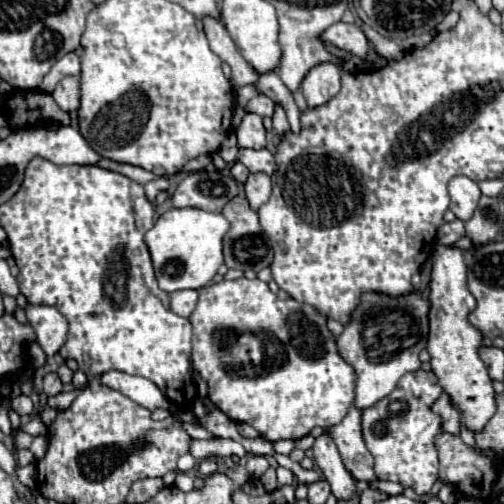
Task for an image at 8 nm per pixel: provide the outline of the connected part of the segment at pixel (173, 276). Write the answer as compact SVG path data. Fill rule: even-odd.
M171 208L157 218L153 228L145 234L145 244L155 260L155 276L159 288L165 292L177 292L185 288L203 288L217 274L223 264L223 234L229 230L229 222L221 214L197 210L197 208Z

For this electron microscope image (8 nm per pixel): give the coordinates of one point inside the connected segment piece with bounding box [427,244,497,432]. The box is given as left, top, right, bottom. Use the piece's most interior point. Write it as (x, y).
(453, 343)

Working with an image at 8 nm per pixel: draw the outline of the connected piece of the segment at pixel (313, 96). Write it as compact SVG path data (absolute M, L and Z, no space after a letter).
M323 62L309 70L301 84L301 92L309 104L309 108L317 108L325 102L329 102L341 88L341 68Z

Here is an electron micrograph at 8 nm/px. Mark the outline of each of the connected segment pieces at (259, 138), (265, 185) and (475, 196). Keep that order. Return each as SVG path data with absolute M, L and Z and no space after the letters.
M245 114L241 126L237 128L237 146L239 148L253 148L259 150L265 146L265 128L261 116Z
M249 174L249 180L245 182L245 194L251 204L251 208L257 212L259 206L263 206L271 196L271 180L267 174Z
M455 176L449 182L449 196L451 196L451 206L449 210L459 218L459 220L469 220L471 214L477 208L477 202L481 198L479 186L467 178L467 176Z

